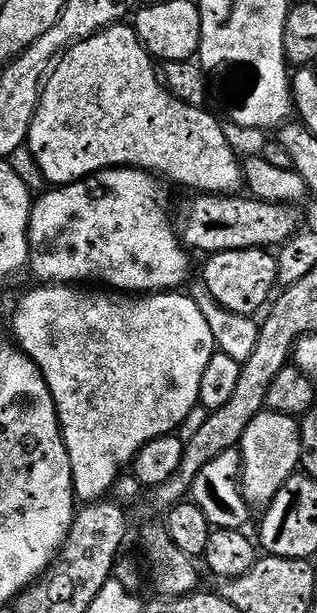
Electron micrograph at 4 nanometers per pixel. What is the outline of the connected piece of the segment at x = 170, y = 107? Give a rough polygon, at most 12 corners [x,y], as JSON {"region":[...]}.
{"region":[[134,26],[72,43],[25,144],[66,185],[112,165],[241,183],[222,125]]}

